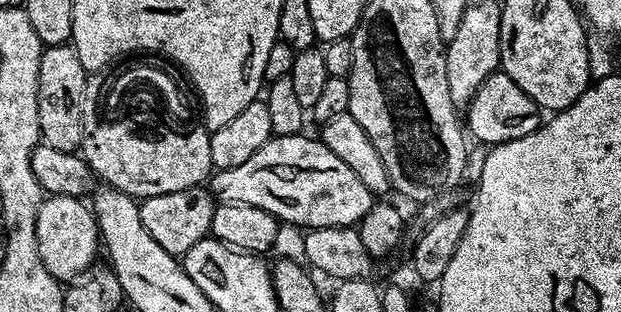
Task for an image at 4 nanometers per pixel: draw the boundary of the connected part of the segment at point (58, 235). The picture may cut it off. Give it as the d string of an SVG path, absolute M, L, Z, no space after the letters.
M49 195L41 204L41 208L37 210L37 251L41 254L41 264L47 268L59 281L69 281L81 274L83 271L89 270L94 266L97 255L97 245L99 249L99 232L97 222L94 219L92 210L81 199L73 199L70 195Z

